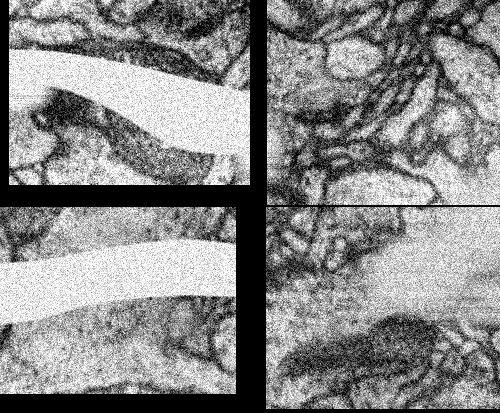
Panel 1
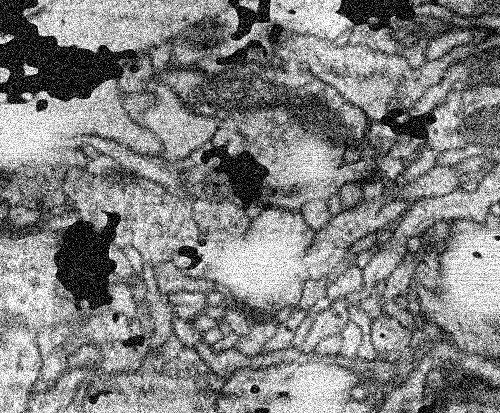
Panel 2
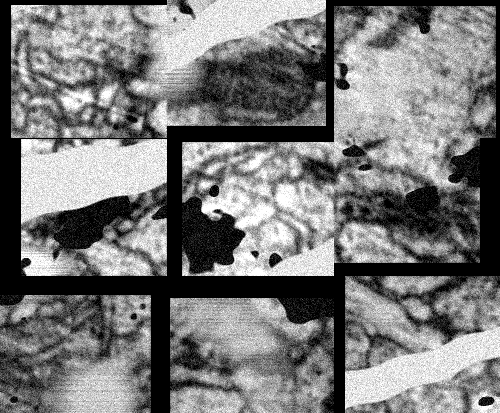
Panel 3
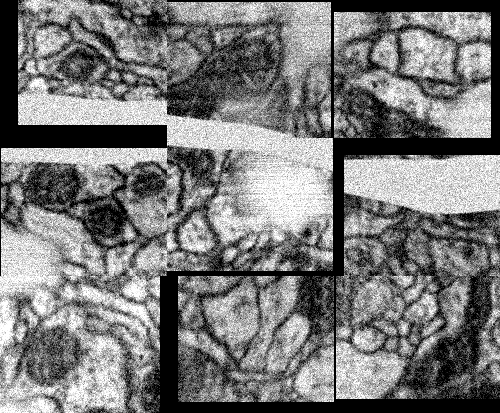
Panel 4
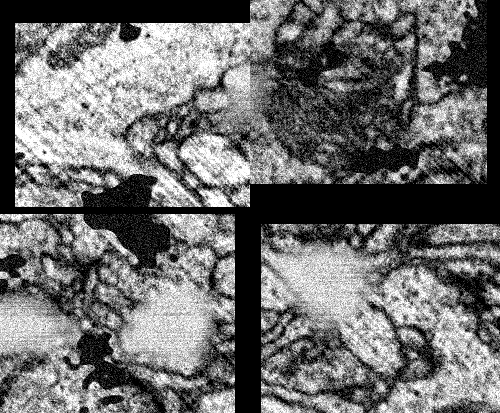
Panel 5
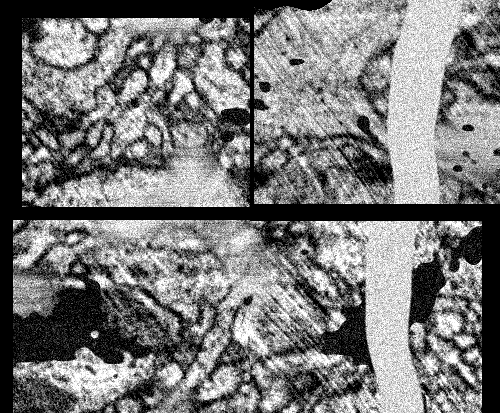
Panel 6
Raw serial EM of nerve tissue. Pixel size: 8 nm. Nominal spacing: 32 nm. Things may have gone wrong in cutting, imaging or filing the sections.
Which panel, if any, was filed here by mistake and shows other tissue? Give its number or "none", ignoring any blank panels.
4

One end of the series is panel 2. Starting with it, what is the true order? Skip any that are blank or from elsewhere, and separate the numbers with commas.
2, 6, 1, 3, 5

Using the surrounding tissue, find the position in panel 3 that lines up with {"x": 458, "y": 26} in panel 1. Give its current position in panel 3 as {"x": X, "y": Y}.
{"x": 115, "y": 233}

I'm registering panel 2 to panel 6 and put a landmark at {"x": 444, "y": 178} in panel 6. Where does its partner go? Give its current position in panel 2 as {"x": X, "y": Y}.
{"x": 145, "y": 182}

